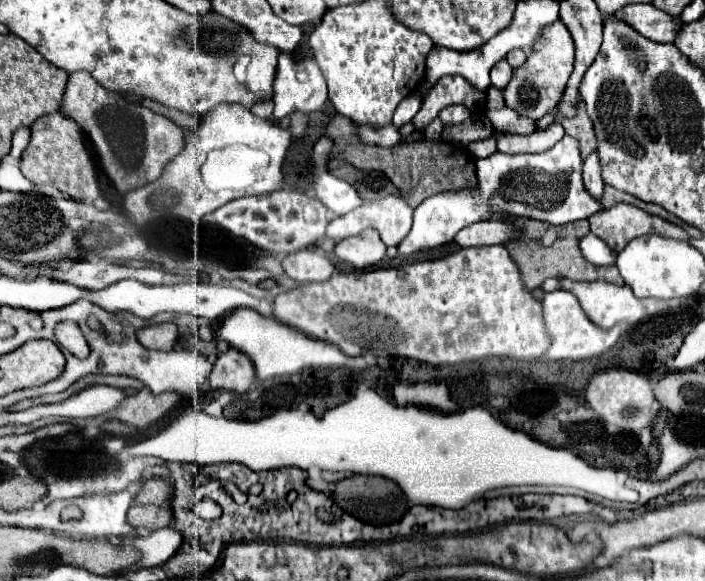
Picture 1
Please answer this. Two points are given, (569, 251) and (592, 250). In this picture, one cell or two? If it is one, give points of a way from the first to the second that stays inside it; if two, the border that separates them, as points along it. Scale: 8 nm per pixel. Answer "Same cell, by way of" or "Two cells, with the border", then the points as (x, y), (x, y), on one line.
Two cells, with the border (590, 231), (589, 234), (587, 234), (585, 237), (581, 239), (579, 244), (580, 250), (584, 258), (594, 266), (605, 267), (616, 265)

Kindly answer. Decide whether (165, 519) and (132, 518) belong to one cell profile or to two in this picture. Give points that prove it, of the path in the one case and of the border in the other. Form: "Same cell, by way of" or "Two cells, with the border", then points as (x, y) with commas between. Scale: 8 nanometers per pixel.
Same cell, by way of (149, 519)

